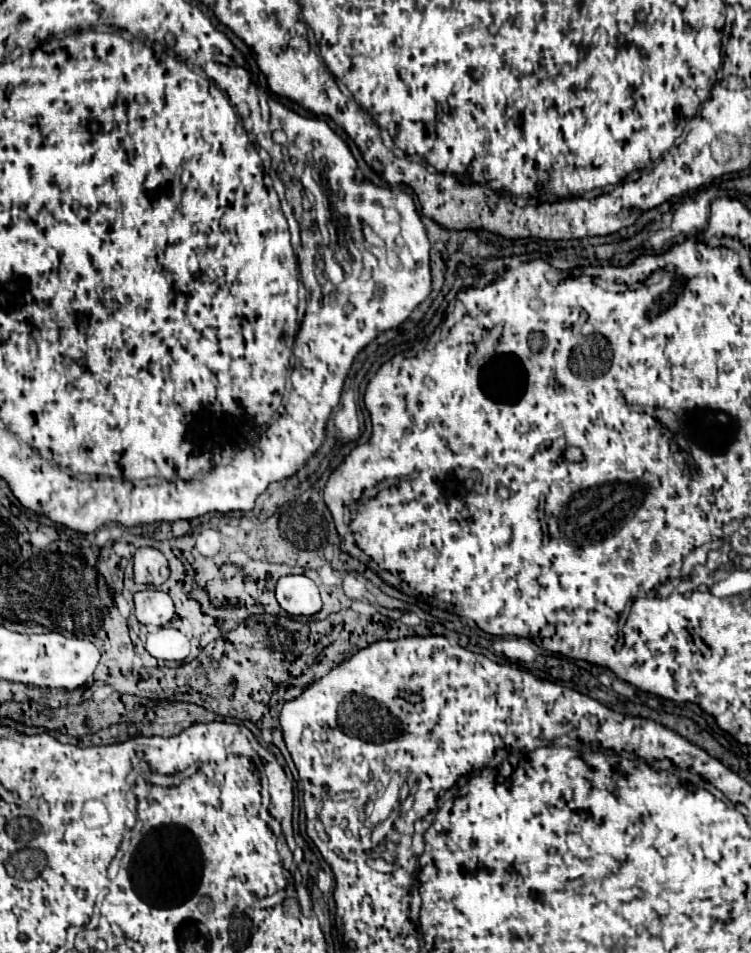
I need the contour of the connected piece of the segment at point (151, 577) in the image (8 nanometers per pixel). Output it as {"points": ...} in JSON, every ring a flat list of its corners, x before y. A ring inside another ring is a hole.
{"points":[[139,547,135,551,135,583,159,587,169,577,169,565,161,551,153,547]]}

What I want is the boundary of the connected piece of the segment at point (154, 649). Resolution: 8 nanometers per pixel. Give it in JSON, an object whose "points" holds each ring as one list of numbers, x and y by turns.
{"points":[[157,627,157,629,149,629,145,649,155,659,181,661,189,655,189,639,173,627]]}

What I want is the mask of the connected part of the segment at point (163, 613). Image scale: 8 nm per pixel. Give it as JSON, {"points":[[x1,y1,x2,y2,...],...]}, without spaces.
{"points":[[159,589,135,593,135,617,143,625,167,625,175,615,173,599]]}

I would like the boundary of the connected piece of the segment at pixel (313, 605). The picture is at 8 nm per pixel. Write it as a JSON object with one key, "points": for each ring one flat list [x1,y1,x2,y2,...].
{"points":[[287,575,277,583,277,601,289,615,315,615,321,609,317,585,305,575]]}

